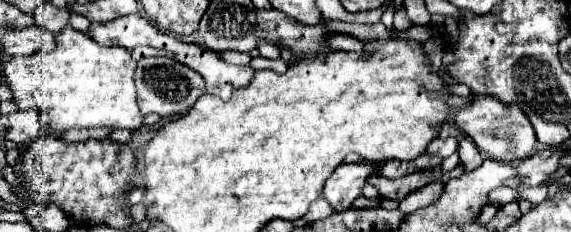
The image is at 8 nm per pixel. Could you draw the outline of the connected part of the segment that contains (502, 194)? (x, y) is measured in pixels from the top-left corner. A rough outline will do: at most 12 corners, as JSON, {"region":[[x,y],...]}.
{"region":[[503,186],[490,193],[488,204],[519,201],[519,193]]}

